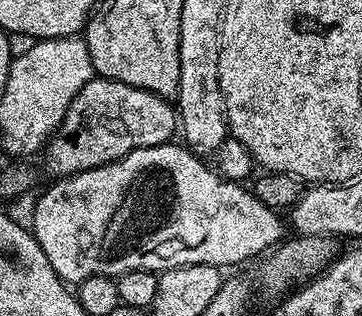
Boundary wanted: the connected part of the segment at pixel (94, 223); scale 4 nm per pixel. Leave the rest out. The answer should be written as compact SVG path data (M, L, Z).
M168 141L161 145L137 149L128 153L125 157L121 157L112 163L101 165L97 169L89 169L76 175L65 175L56 178L54 180L55 184L36 201L35 212L31 215L31 223L29 222L29 230L35 236L35 240L41 245L45 257L49 257L49 265L53 265L53 269L64 283L77 285L81 281L85 281L89 277L100 273L110 273L115 277L130 271L162 273L174 267L197 265L198 263L226 269L226 267L233 266L234 263L243 263L246 259L251 259L254 255L261 254L263 250L266 252L268 249L284 242L283 223L285 227L285 219L280 212L273 210L269 205L265 205L261 201L257 201L254 190L247 188L246 191L246 186L243 183L233 183L230 179L223 178L218 171L212 169L208 164L207 168L203 164L206 162L200 156L194 155L190 147L176 143L175 141Z

